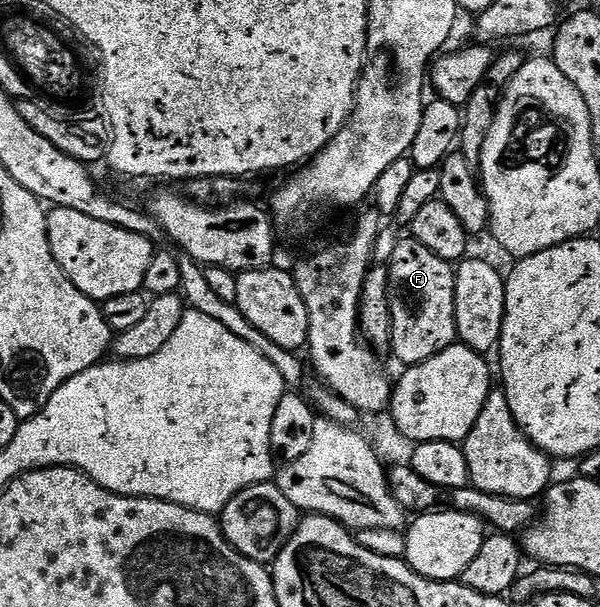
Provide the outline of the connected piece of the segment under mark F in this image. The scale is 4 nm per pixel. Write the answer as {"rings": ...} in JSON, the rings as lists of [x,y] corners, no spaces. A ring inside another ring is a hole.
{"rings":[[[405,237],[394,247],[388,260],[388,281],[390,282],[390,341],[389,350],[394,350],[402,365],[423,363],[436,353],[455,346],[458,338],[456,317],[454,316],[454,272],[455,268],[448,261],[436,257],[432,249],[424,249],[420,241]]]}

